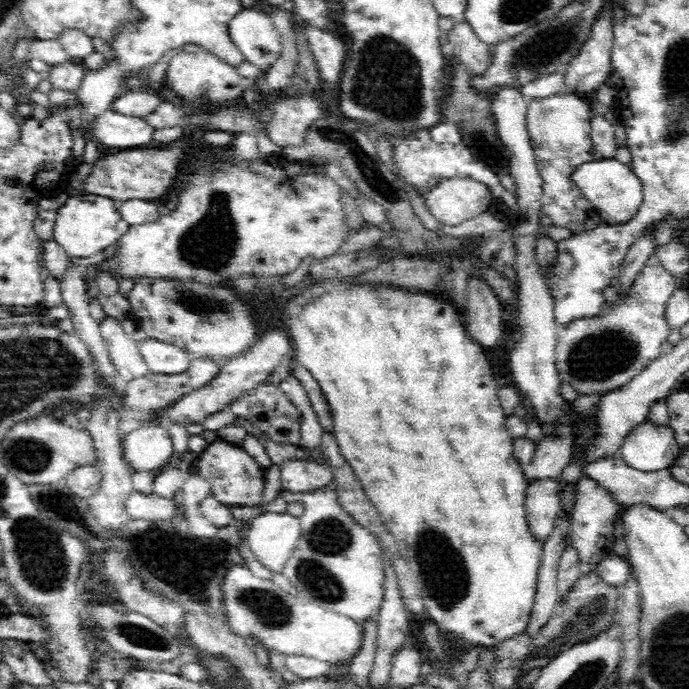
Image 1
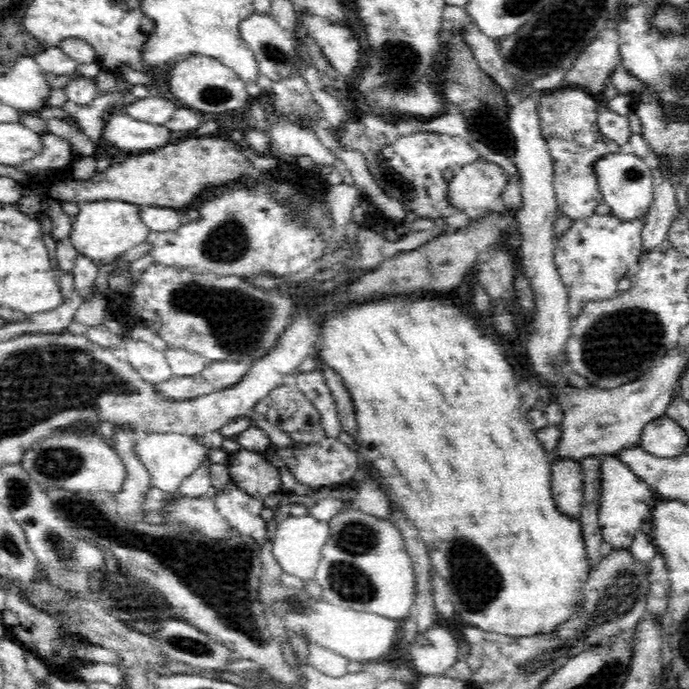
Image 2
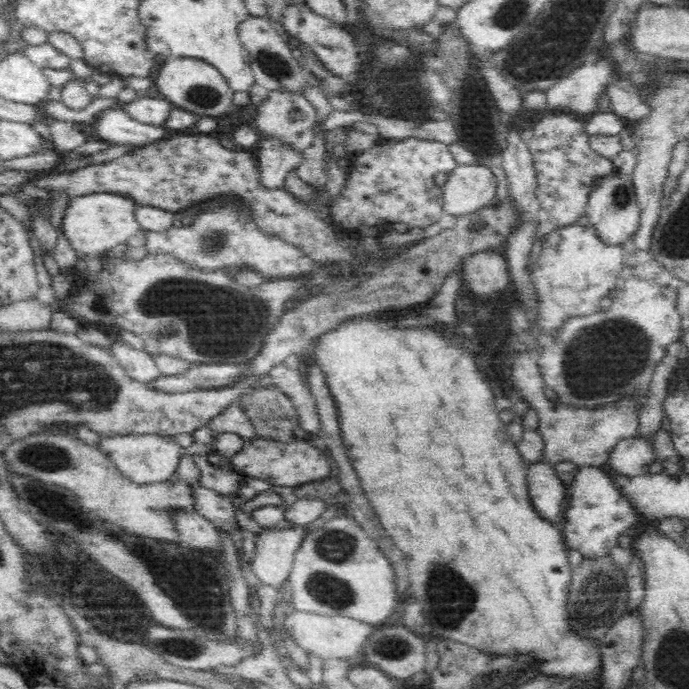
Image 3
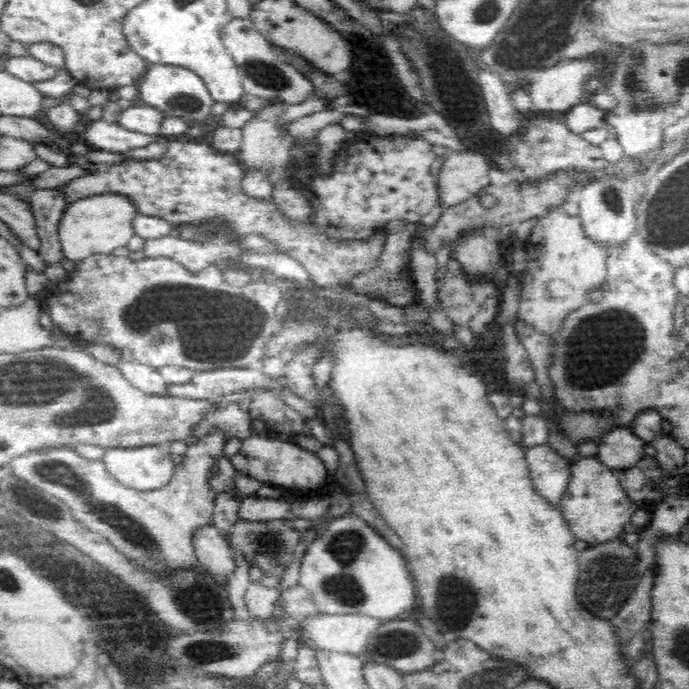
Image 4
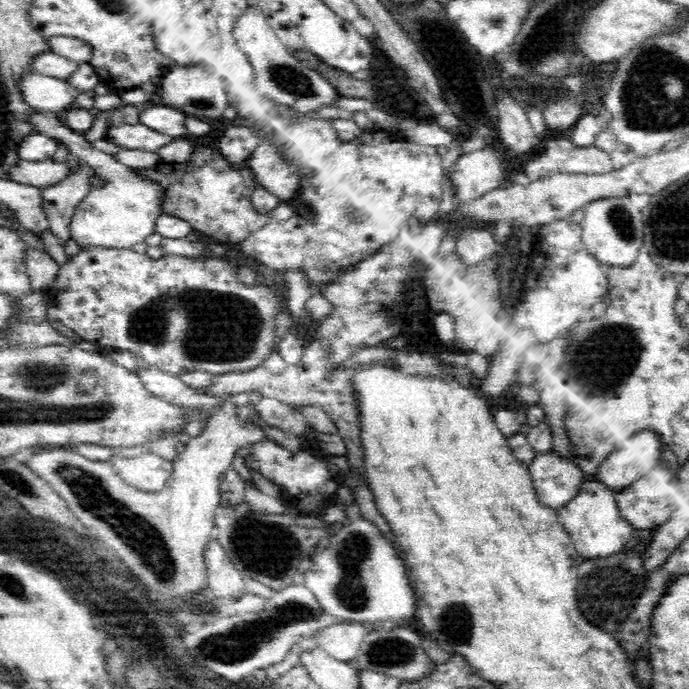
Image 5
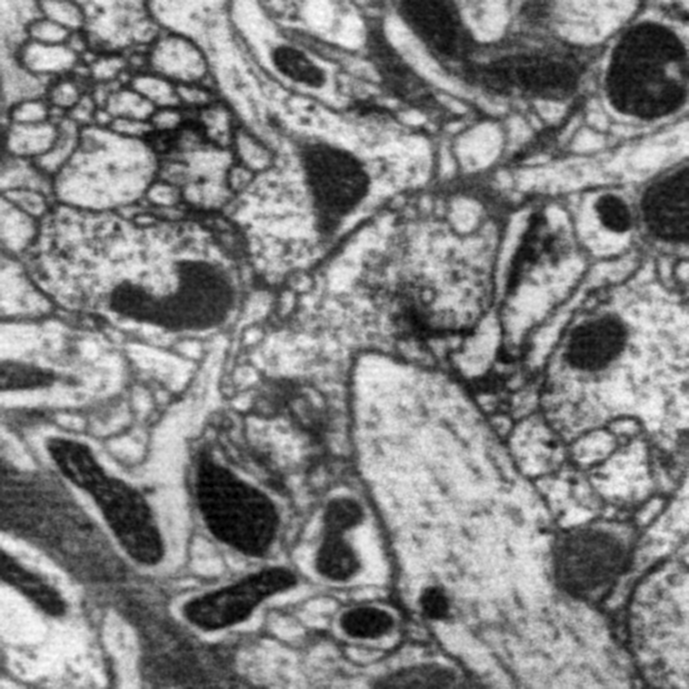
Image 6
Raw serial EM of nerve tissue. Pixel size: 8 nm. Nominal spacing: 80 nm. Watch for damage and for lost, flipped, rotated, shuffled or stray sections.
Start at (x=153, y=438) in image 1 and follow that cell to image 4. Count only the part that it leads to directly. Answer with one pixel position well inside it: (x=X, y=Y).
(x=144, y=467)

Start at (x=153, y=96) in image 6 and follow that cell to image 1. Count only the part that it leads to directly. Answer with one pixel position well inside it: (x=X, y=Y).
(x=140, y=103)

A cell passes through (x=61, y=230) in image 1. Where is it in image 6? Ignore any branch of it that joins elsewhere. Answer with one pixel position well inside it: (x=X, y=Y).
(x=107, y=171)

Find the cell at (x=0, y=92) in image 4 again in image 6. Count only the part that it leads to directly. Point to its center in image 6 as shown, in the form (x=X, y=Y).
(x=38, y=57)

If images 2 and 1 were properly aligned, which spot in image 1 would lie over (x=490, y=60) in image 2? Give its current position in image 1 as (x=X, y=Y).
(x=482, y=69)

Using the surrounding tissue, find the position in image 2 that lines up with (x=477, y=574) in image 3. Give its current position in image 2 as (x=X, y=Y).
(x=504, y=565)

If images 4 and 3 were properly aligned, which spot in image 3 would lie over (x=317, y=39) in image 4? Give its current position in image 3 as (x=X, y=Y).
(x=334, y=40)

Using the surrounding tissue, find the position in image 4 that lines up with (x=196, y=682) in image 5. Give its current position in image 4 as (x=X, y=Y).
(x=201, y=682)

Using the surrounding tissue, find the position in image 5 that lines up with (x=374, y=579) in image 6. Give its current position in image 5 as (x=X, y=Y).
(x=397, y=609)

